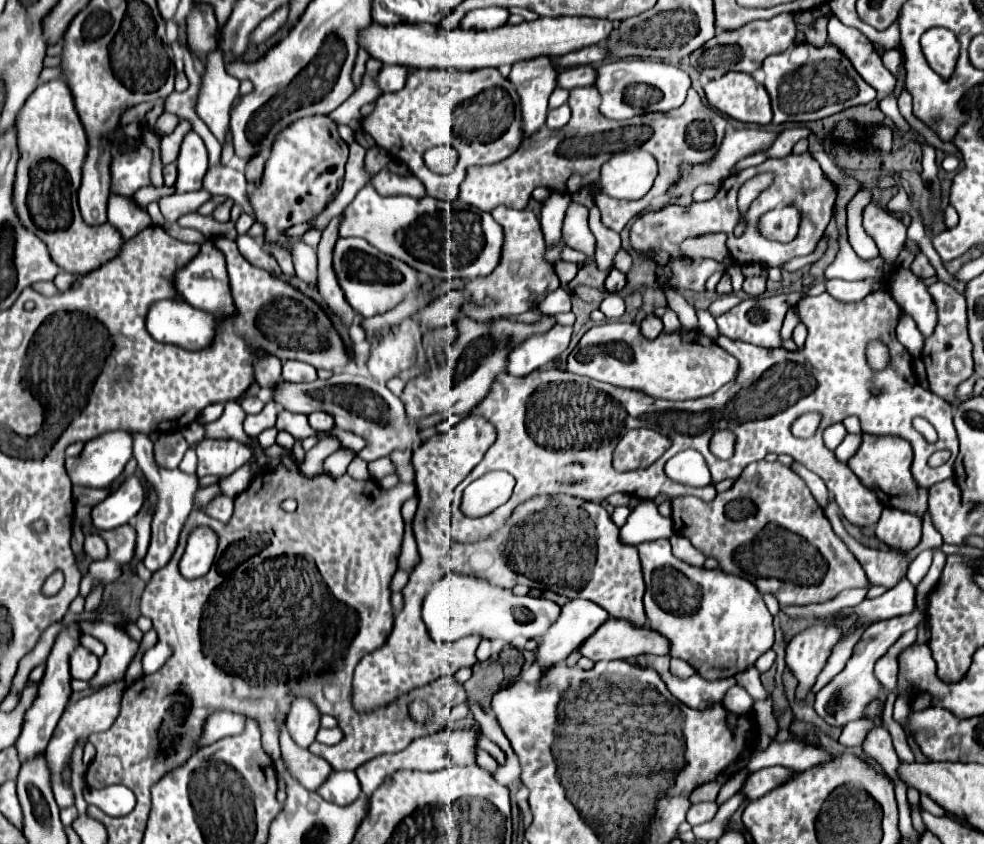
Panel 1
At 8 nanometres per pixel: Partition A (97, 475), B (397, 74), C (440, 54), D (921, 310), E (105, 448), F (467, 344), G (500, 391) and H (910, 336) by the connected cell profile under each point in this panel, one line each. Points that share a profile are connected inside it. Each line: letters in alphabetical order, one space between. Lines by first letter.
A E
B
C
D
F
G
H

